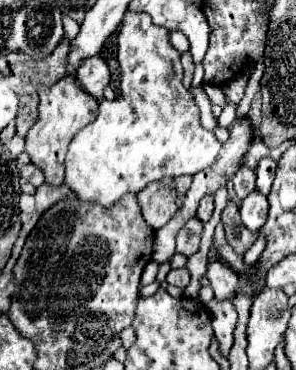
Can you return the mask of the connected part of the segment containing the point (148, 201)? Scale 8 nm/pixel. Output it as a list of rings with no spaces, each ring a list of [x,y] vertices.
[[[164,178],[158,182],[150,182],[138,194],[138,202],[142,206],[142,214],[152,230],[160,230],[178,210],[176,206],[176,188],[172,178]]]

